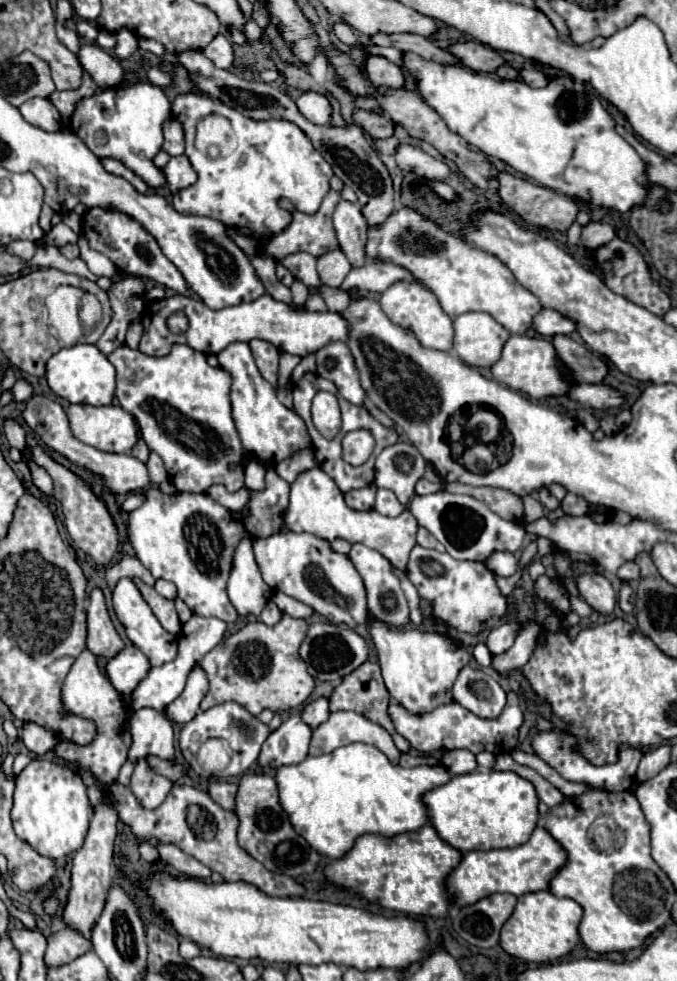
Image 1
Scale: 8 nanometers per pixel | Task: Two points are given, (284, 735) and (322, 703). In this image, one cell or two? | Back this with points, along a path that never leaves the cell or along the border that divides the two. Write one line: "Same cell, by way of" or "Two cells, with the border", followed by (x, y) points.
Two cells, with the border (300, 710), (300, 715), (303, 719), (303, 722), (305, 722), (305, 724), (308, 724), (312, 729)

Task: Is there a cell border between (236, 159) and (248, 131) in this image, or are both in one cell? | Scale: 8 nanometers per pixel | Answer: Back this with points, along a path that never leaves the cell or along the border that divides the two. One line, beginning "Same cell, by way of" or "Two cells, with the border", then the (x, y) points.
Same cell, by way of (241, 144)

